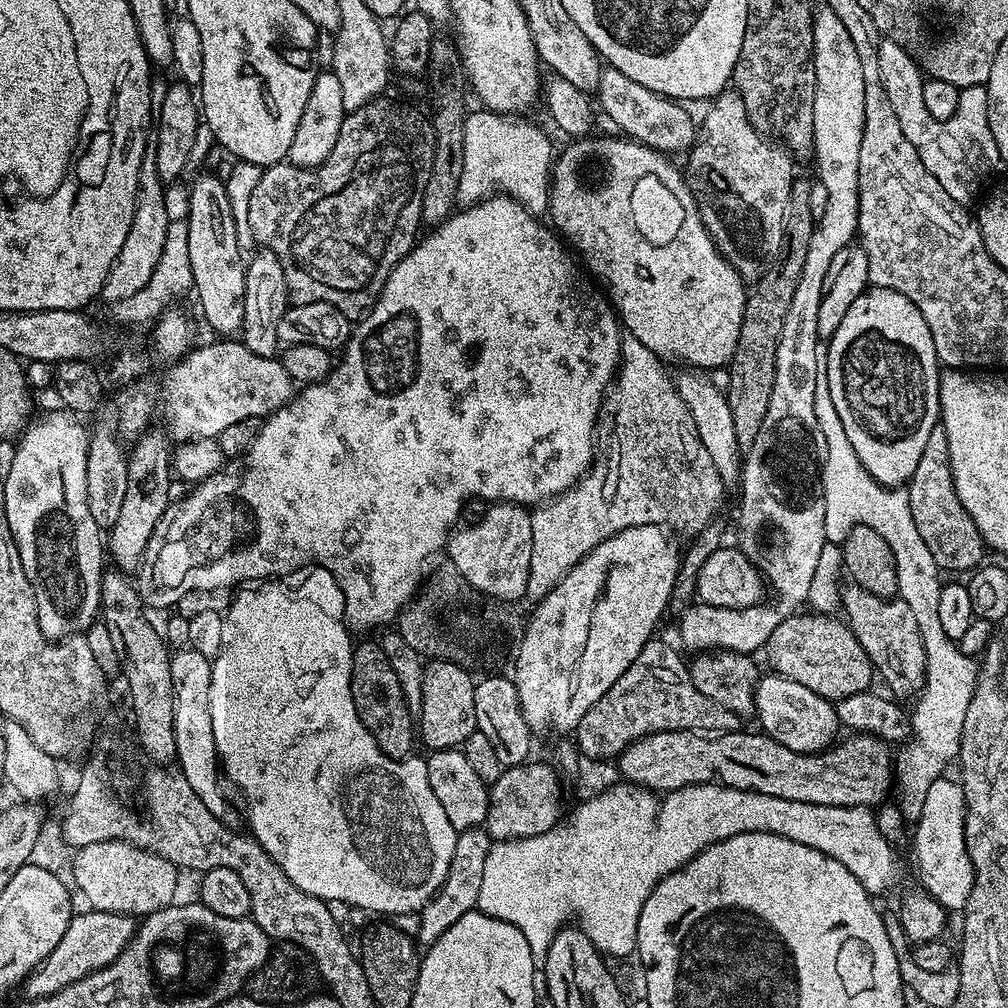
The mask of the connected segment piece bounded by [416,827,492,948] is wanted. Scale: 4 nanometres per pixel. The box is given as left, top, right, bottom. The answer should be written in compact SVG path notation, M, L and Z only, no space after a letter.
M468 828L459 833L455 840L454 855L451 858L448 876L444 879L440 891L432 897L430 903L422 908L418 919L417 941L428 947L438 940L462 915L475 911L478 902L479 887L482 886L483 867L486 864L486 855L492 845L492 839L485 829Z

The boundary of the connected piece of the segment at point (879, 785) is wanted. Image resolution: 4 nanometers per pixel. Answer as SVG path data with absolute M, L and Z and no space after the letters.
M763 731L722 732L705 734L703 732L655 732L644 736L618 757L620 772L629 784L646 788L649 792L667 794L684 788L687 784L725 784L727 788L737 788L758 794L770 794L774 798L786 798L790 802L810 802L814 806L842 806L843 808L875 809L875 804L883 802L894 788L893 757L888 756L889 745L876 736L848 734L844 741L833 743L822 752L795 752L782 746Z

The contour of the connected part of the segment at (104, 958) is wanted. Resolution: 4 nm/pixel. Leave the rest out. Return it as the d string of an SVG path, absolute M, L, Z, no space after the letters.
M84 910L81 916L80 913L73 915L70 926L66 926L66 934L62 934L62 942L58 942L58 946L54 946L48 957L24 980L23 995L29 1000L37 1000L58 994L58 990L86 978L86 974L110 966L131 942L137 927L137 917L126 914Z

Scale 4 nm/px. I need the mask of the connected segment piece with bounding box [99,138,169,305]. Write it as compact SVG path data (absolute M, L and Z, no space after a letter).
M148 139L146 150L142 154L142 170L138 178L136 205L134 206L134 222L130 222L130 234L126 234L126 242L122 242L122 250L118 250L118 258L114 258L114 266L110 266L110 274L106 274L106 282L99 294L101 301L108 300L109 305L117 304L122 298L130 298L150 282L150 274L154 274L154 266L158 266L158 258L162 258L162 246L165 245L169 220L163 201L165 181L161 180L154 166L156 157L155 139Z

